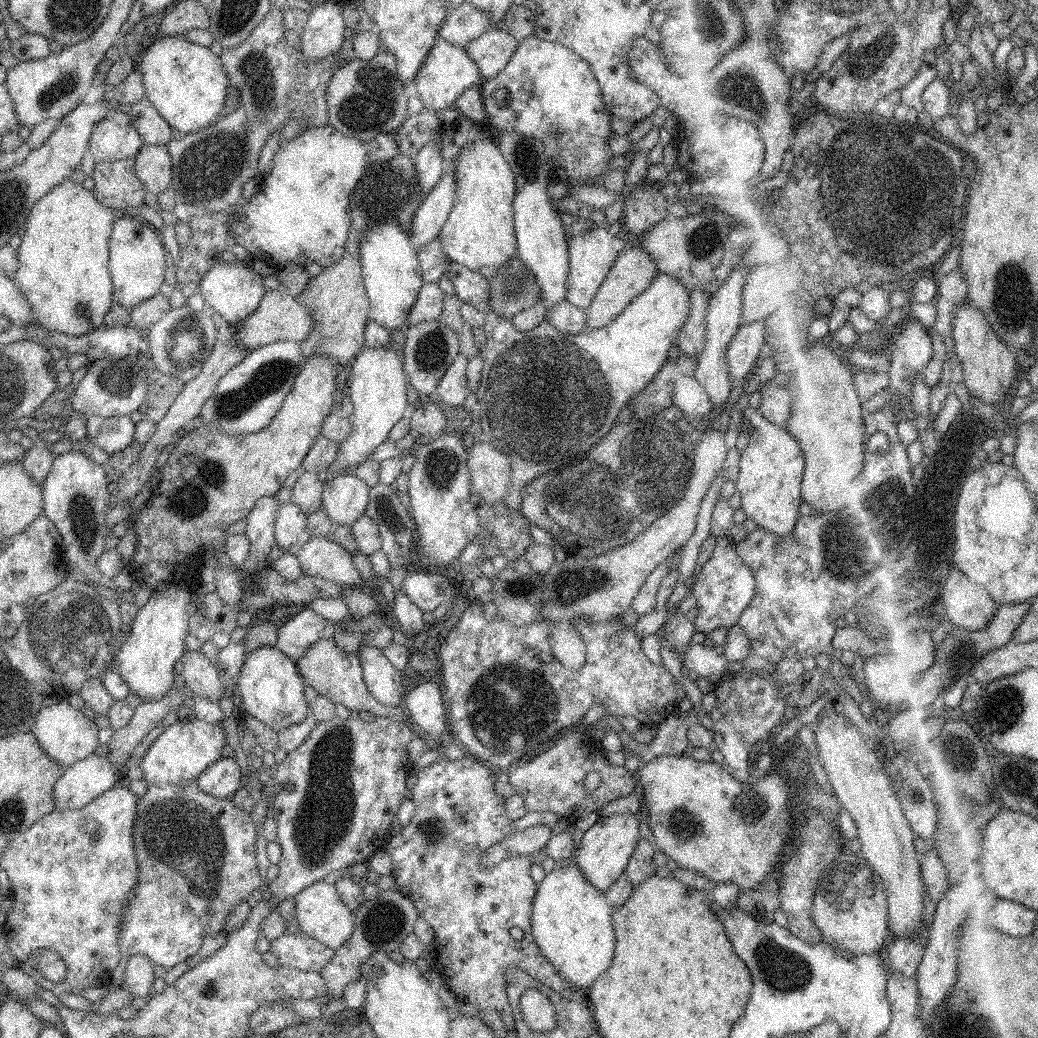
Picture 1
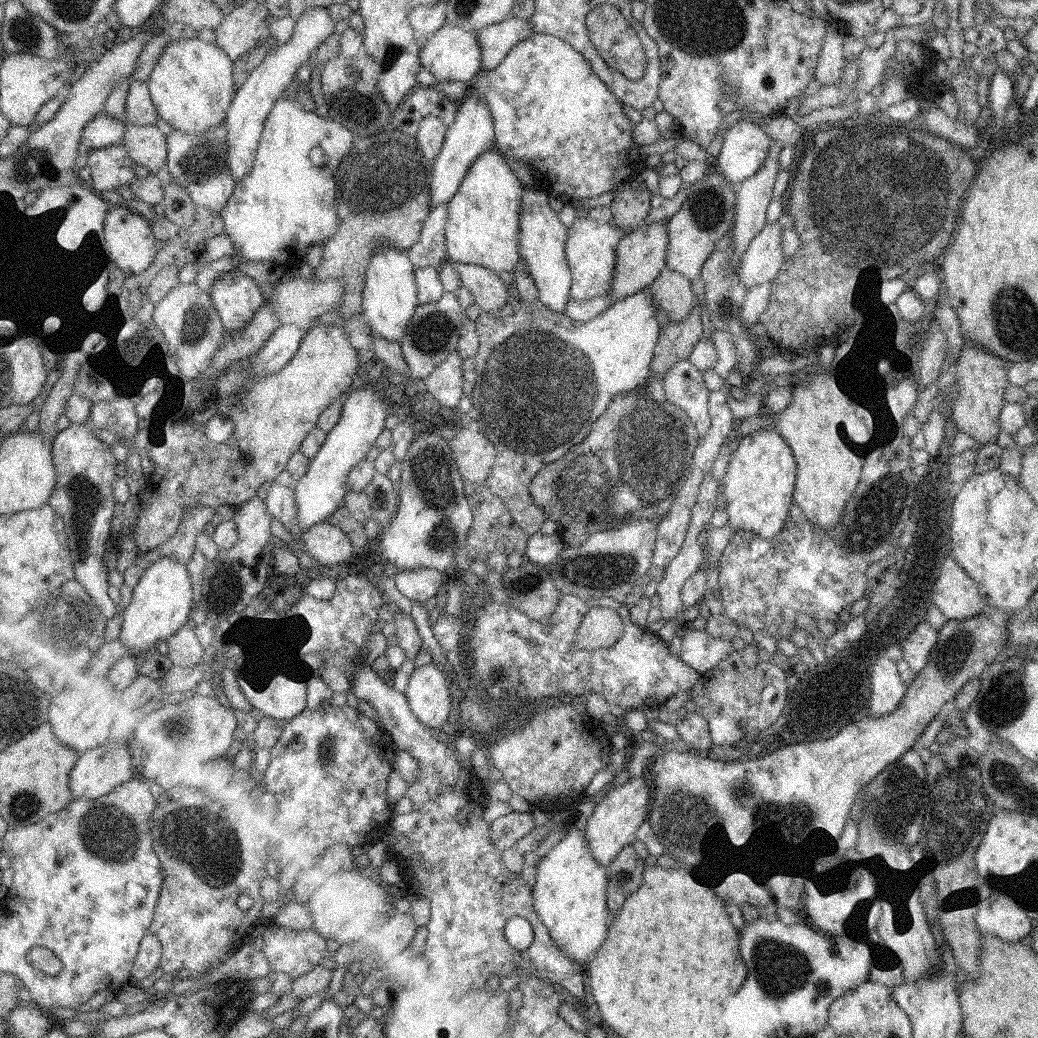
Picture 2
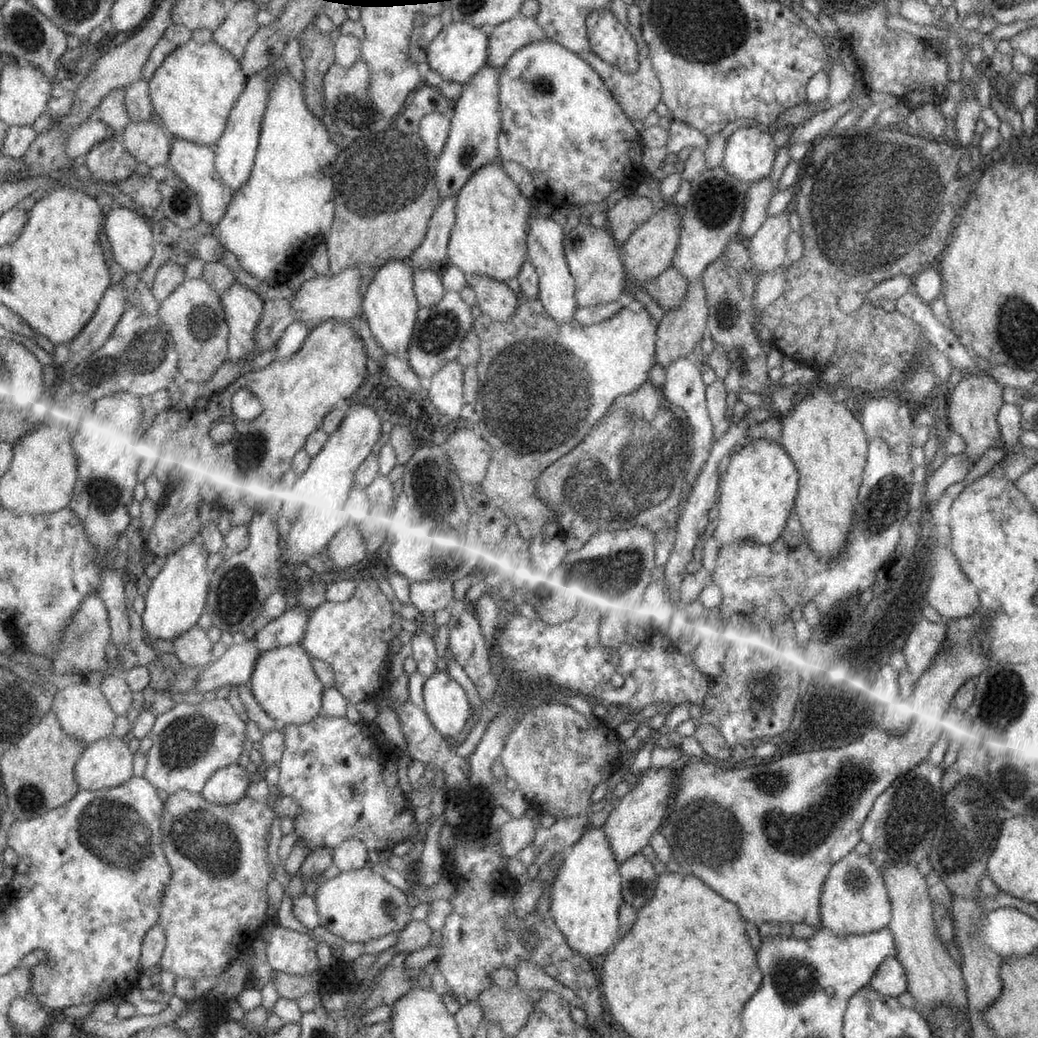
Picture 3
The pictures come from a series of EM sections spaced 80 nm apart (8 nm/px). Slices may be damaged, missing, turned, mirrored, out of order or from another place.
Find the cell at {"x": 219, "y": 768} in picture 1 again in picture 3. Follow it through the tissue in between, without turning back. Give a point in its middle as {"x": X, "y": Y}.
{"x": 229, "y": 787}

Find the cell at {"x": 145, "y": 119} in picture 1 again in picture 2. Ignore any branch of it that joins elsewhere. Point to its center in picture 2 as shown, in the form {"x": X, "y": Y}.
{"x": 141, "y": 108}

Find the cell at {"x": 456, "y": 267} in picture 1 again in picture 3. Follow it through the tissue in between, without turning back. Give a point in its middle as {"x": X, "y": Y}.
{"x": 495, "y": 300}

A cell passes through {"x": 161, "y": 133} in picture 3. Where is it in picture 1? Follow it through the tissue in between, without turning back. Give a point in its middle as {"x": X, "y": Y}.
{"x": 155, "y": 164}

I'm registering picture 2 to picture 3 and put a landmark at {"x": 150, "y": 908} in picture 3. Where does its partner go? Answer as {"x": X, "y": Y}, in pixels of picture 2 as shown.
{"x": 149, "y": 911}

